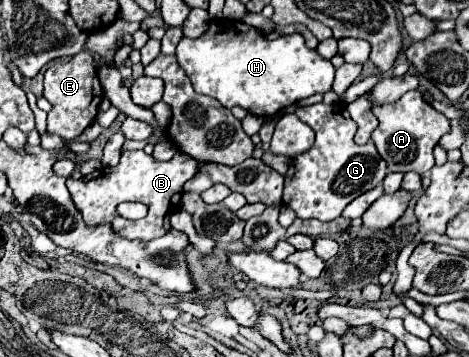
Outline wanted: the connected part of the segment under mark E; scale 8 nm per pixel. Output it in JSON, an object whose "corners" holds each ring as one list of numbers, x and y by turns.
{"corners":[[82,51,72,57,67,63,54,63,52,67,48,67,46,75,44,75,44,97,52,103,52,111,48,113,48,131,56,133,64,139,76,139,78,135,82,135,82,131,86,127,92,125,92,93,100,93,98,85,92,85,92,79,98,79,96,68,94,67,94,58,89,51]]}

